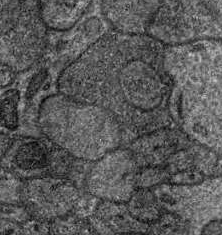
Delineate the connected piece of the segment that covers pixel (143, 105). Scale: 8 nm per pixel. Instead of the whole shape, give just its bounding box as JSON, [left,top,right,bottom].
[58,29,173,148]

